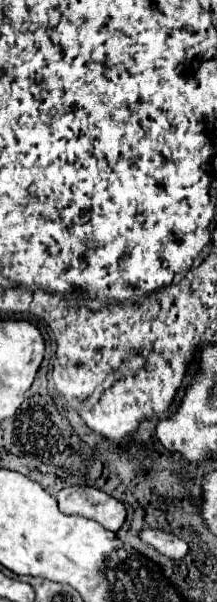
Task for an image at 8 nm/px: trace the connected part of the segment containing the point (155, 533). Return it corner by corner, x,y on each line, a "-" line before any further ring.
145,527
139,531
139,537
141,537
141,541
153,545
159,553
163,553
169,559
183,559
189,551
189,545
183,539
179,539
177,535
167,533
167,531

